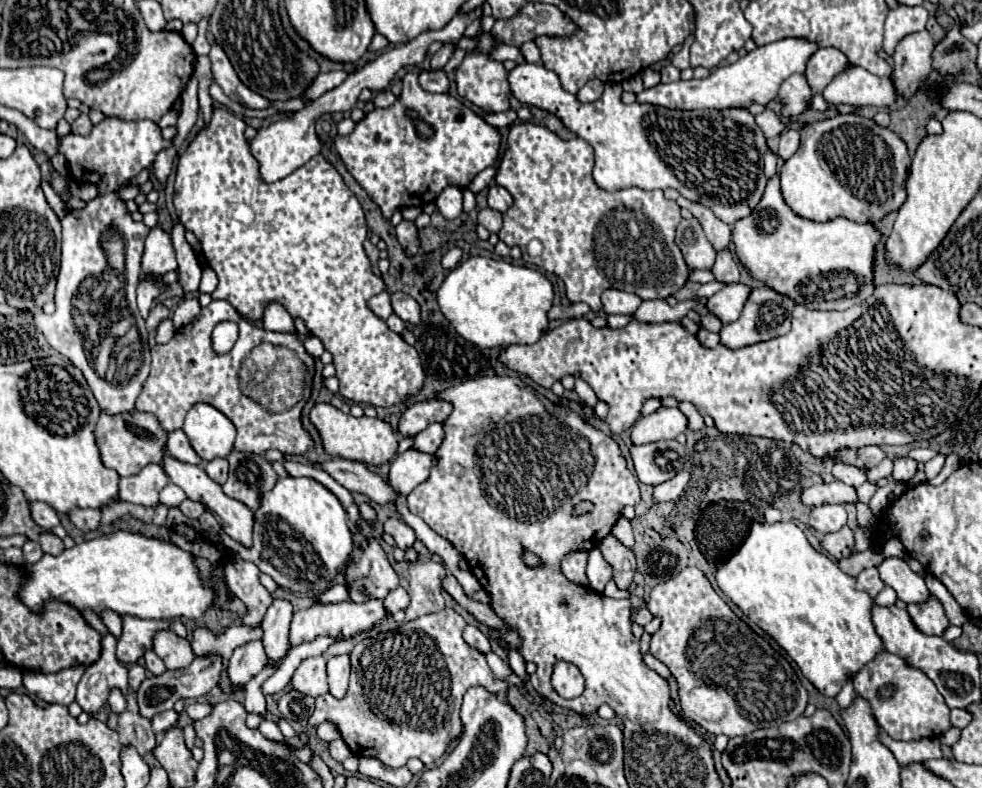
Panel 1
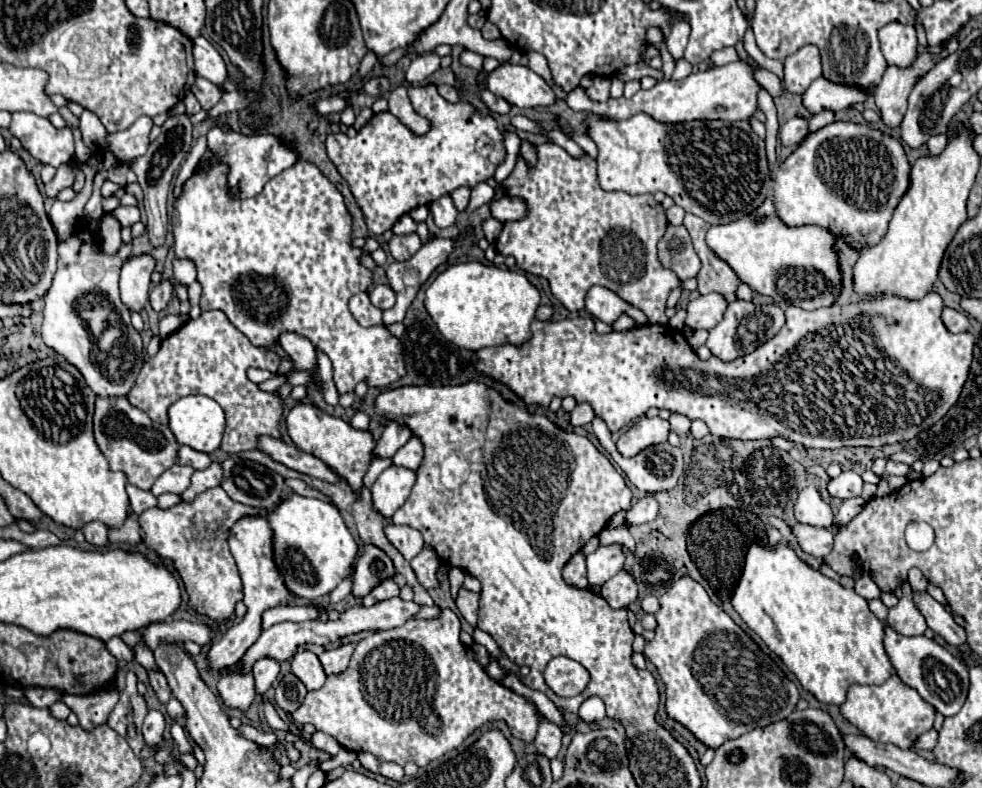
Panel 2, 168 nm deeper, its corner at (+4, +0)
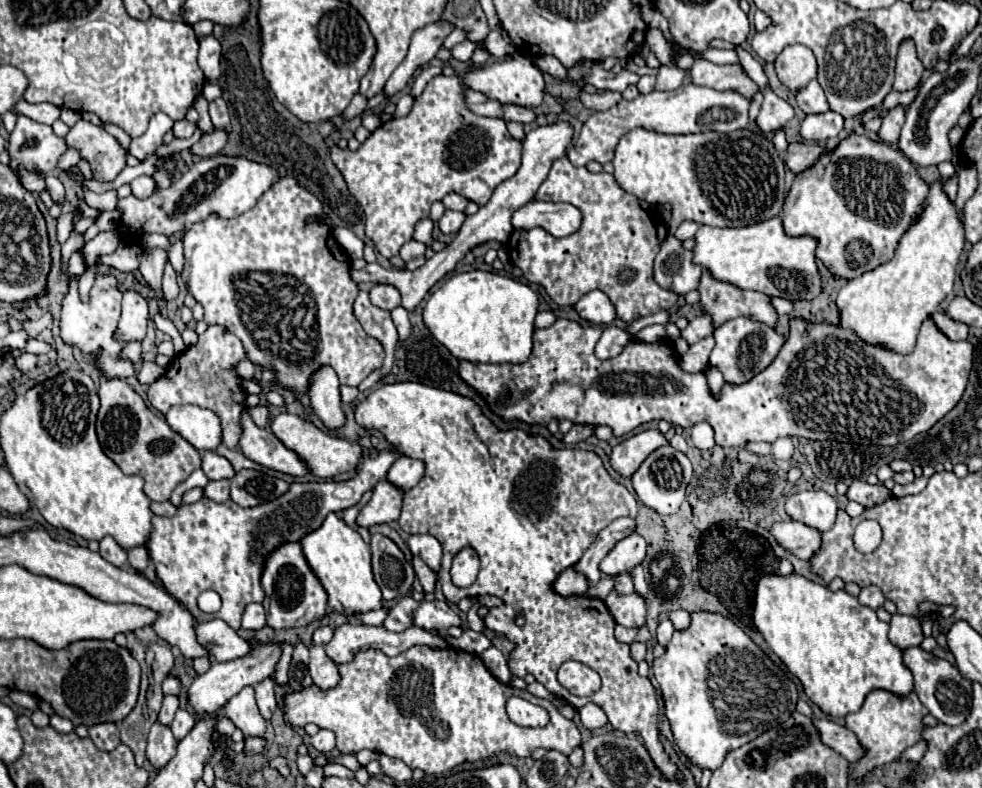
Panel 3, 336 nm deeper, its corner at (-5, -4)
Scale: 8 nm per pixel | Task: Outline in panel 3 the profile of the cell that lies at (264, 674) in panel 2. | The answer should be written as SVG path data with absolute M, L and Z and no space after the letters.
M266 678L262 682L258 682L254 686L256 690L256 702L258 702L258 708L260 708L260 714L264 720L270 720L274 710L276 710L276 698L274 698L274 680L272 678Z

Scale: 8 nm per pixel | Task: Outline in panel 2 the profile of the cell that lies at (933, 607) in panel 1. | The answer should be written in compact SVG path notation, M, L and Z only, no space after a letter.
M903 581L901 590L903 596L899 598L899 604L889 610L887 624L897 630L903 636L917 636L927 630L927 622L921 616L921 612L915 608L912 598L912 589L907 581Z

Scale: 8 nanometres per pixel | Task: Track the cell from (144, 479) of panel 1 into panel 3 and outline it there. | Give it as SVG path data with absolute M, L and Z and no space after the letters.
M152 502L152 512L158 516L174 516L176 510L178 508L172 502Z

